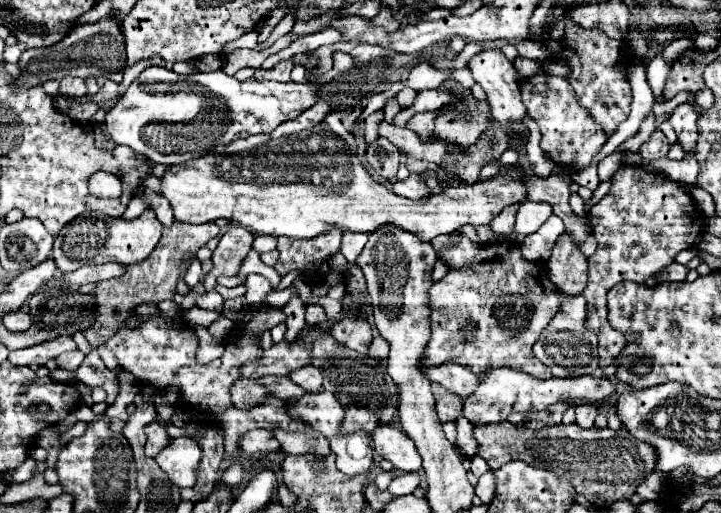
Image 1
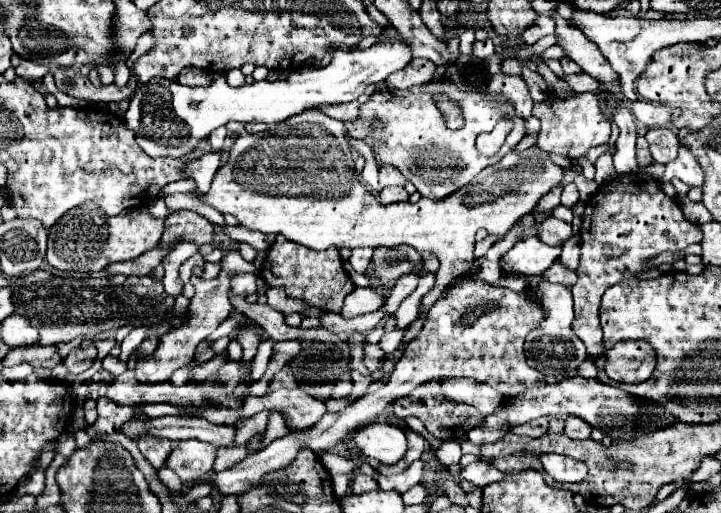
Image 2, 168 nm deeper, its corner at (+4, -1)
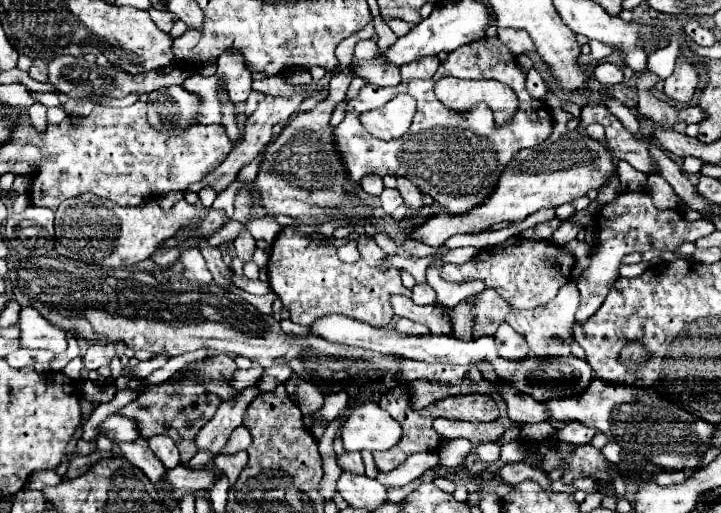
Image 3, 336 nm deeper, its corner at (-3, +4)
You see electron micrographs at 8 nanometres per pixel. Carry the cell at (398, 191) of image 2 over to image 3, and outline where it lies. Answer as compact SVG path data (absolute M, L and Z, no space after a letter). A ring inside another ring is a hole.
M384 189L380 195L380 207L384 209L386 215L390 215L396 207L402 205L402 197L398 193L398 189Z

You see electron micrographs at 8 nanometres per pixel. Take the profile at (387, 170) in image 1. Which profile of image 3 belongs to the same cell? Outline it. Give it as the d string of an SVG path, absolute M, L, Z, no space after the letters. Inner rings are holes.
M398 177L398 187L396 189L400 191L400 195L404 199L404 205L410 211L414 211L414 215L418 215L418 209L424 205L422 203L422 193L418 191L418 187L412 181L408 181L406 177Z

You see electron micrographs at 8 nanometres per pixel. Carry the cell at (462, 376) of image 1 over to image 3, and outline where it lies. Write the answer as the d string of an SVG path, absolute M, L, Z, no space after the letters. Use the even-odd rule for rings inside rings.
M502 385L502 399L508 405L508 415L512 421L524 425L524 423L542 423L542 421L552 421L548 415L548 409L534 401L530 395L516 391L512 385Z

